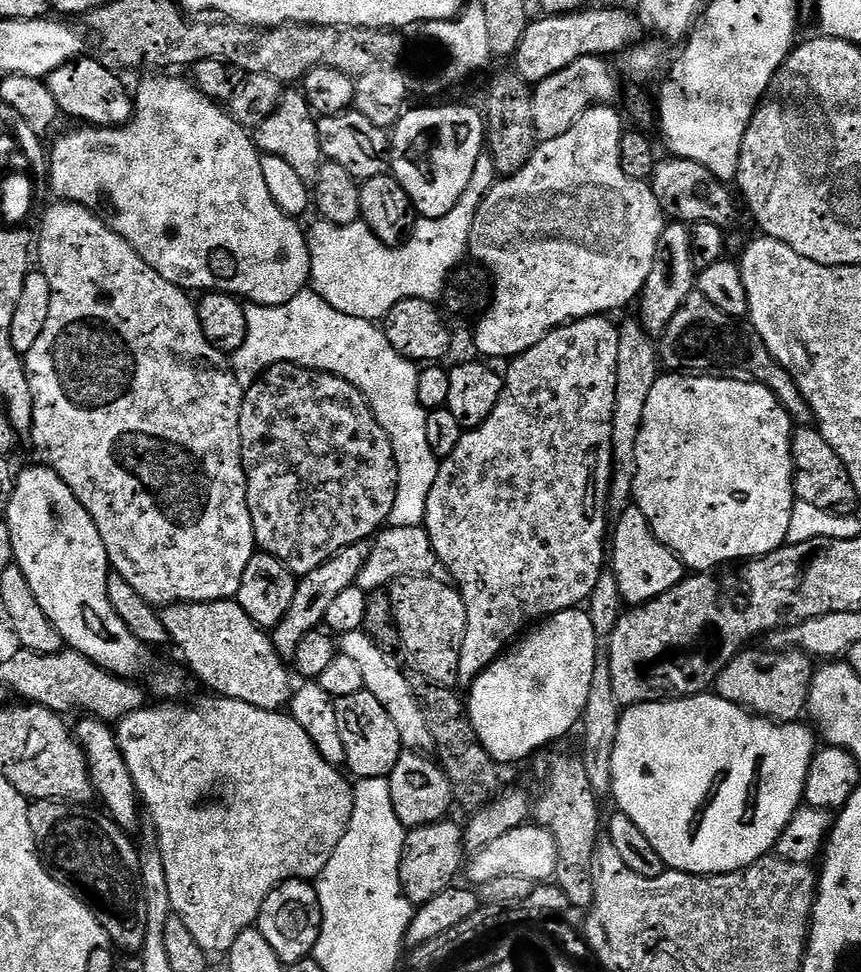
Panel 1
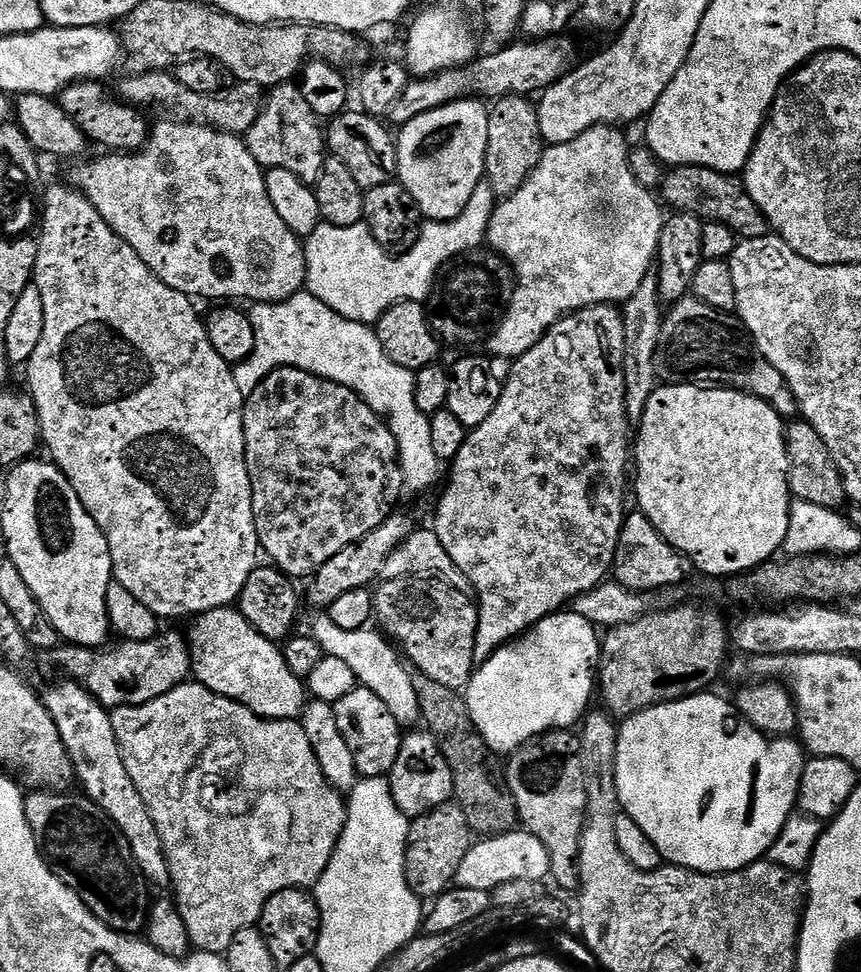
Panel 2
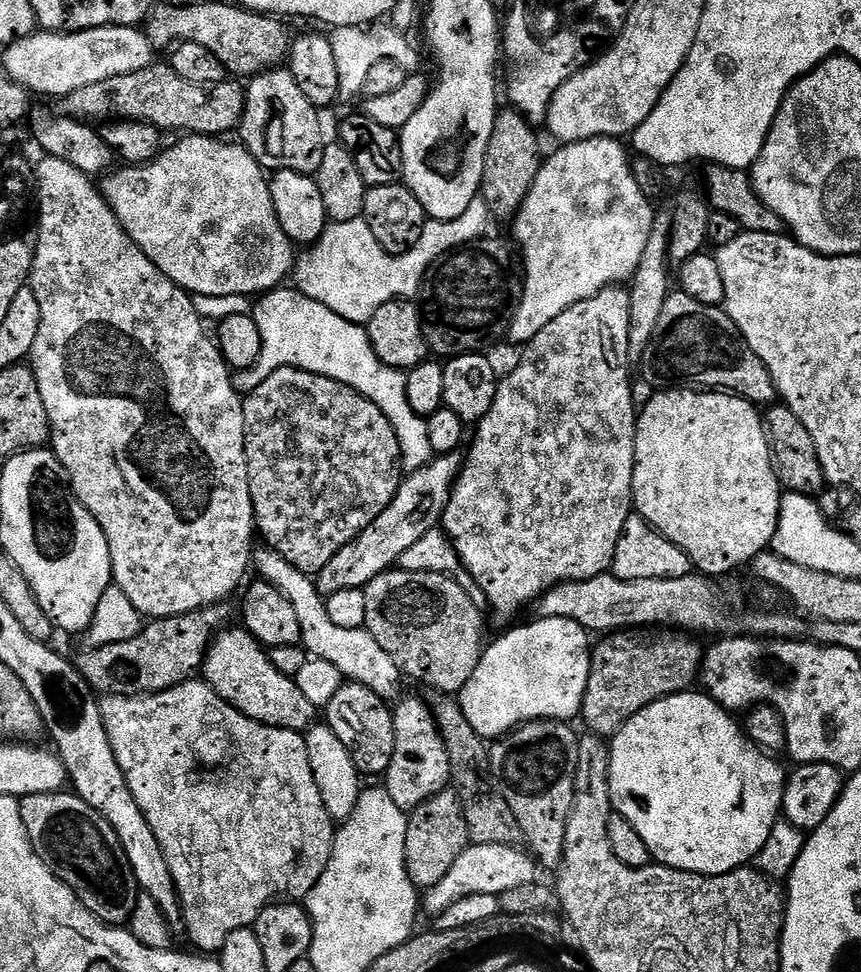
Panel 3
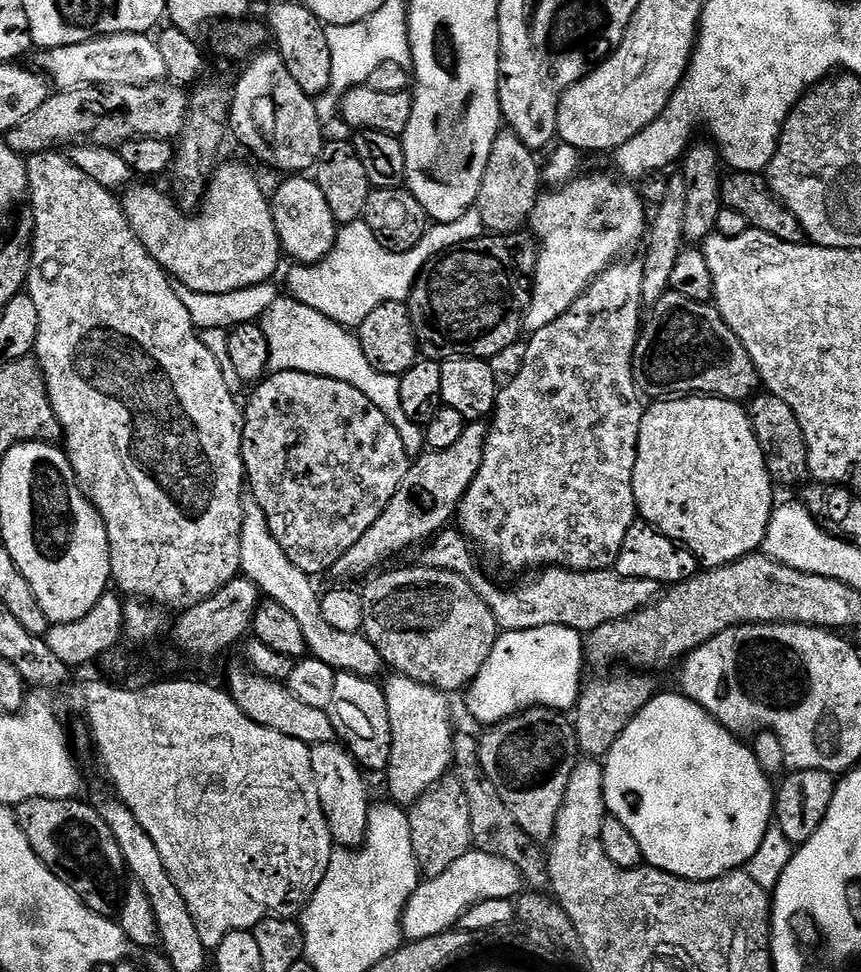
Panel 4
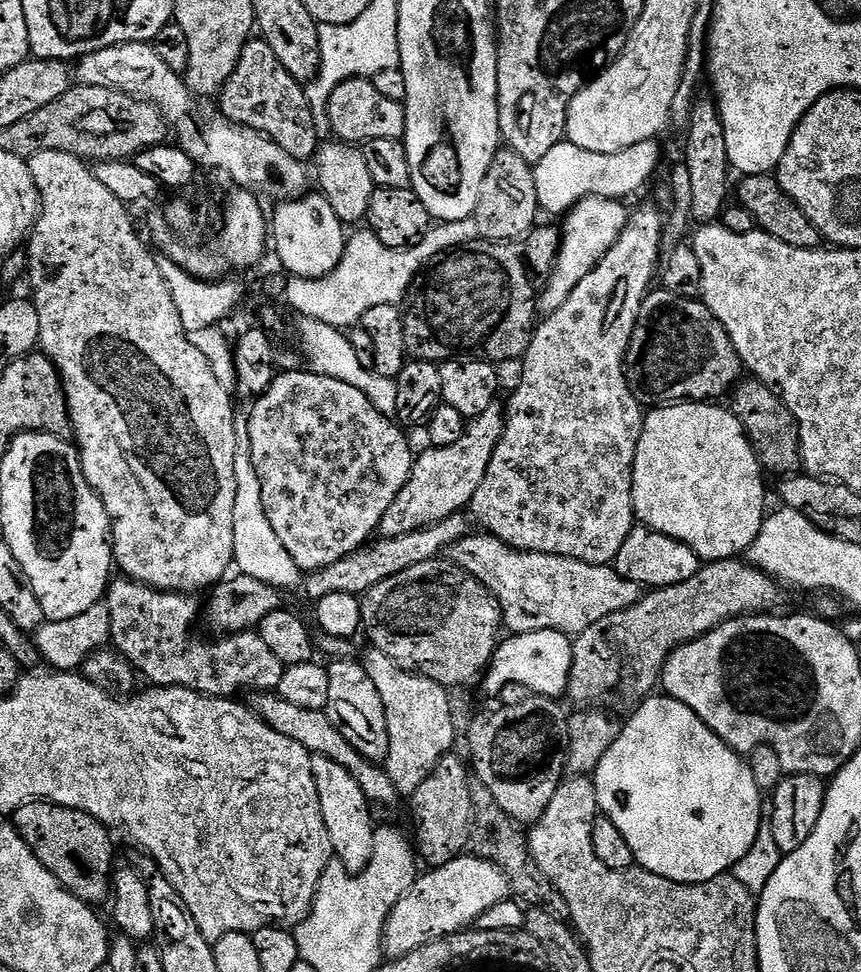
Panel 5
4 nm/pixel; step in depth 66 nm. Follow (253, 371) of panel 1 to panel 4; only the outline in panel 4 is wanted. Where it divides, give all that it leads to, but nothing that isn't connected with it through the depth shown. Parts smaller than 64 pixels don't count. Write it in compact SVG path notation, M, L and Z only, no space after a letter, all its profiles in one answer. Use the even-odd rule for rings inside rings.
M279 298L274 302L262 317L262 327L270 346L269 373L309 372L346 382L354 386L354 390L362 390L362 394L366 394L366 398L370 398L370 402L374 402L374 406L378 406L378 410L382 410L382 414L386 414L386 418L394 422L398 438L402 438L402 446L406 446L409 457L415 458L425 451L424 428L410 422L410 418L406 418L406 413L402 410L399 376L382 374L377 368L370 366L370 358L366 358L360 345L360 337L355 331L291 298Z

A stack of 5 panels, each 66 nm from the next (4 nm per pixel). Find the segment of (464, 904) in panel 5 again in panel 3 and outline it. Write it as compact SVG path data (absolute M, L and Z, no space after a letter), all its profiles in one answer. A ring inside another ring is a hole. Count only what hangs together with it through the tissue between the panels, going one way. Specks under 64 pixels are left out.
M473 844L454 862L454 867L446 873L446 878L438 886L427 889L422 896L422 908L432 918L442 915L454 902L470 894L494 894L500 897L506 890L515 890L517 886L537 883L538 865L527 851L519 852L519 847L511 844Z

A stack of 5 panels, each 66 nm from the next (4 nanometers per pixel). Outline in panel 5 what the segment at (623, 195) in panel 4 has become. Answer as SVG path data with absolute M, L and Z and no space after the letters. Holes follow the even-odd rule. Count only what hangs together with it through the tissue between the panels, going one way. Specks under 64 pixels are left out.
M591 196L582 202L578 202L566 213L562 220L560 253L556 255L556 262L552 266L548 282L540 293L538 308L541 313L547 314L558 310L562 306L562 302L566 302L566 298L570 298L570 294L574 294L574 286L578 286L578 282L582 282L582 278L586 278L586 274L590 274L590 270L594 270L594 266L598 266L600 259L612 249L614 242L618 242L622 230L628 225L630 215L629 209L624 209L624 206L618 200L607 200L601 196Z

